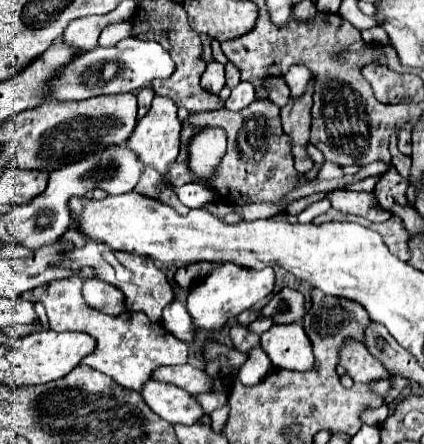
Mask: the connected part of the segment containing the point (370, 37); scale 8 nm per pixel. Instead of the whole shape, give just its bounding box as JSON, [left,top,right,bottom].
[361,26,389,46]

